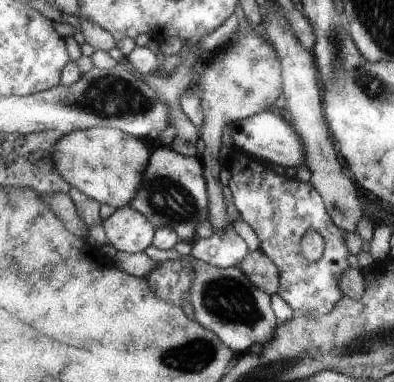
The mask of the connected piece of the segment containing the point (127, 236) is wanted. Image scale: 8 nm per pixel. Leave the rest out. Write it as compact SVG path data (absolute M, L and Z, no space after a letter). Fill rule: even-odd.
M130 206L116 209L102 221L107 242L118 251L144 253L156 238L156 228L141 212Z

